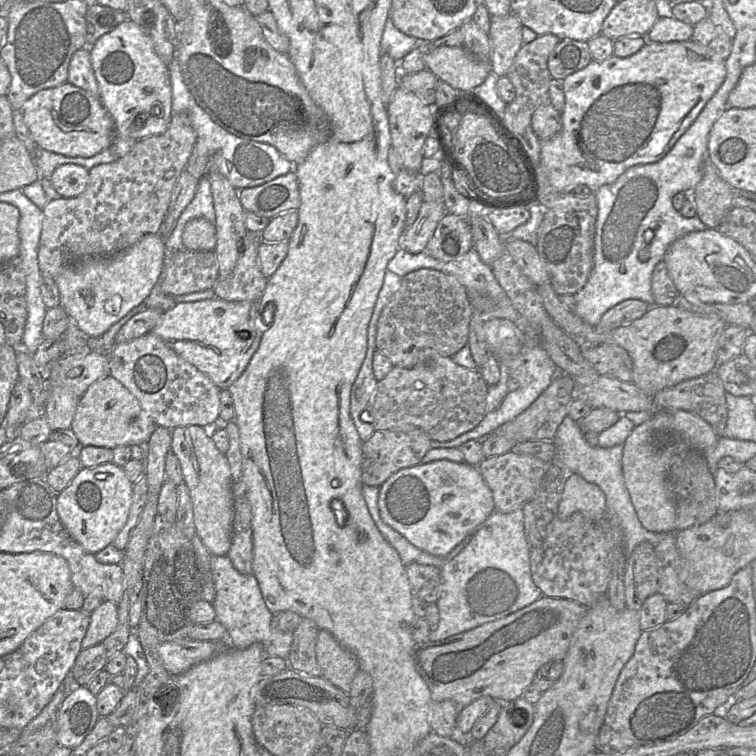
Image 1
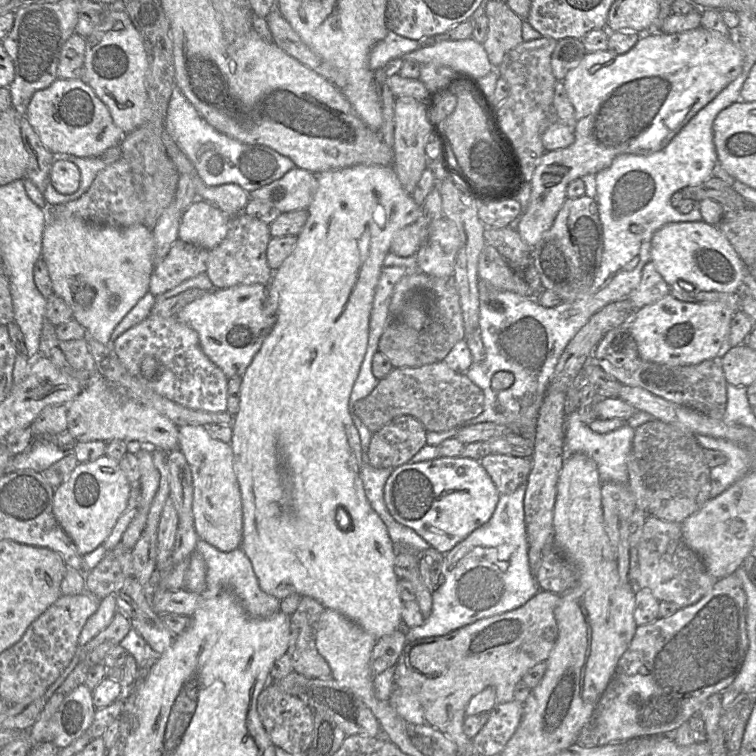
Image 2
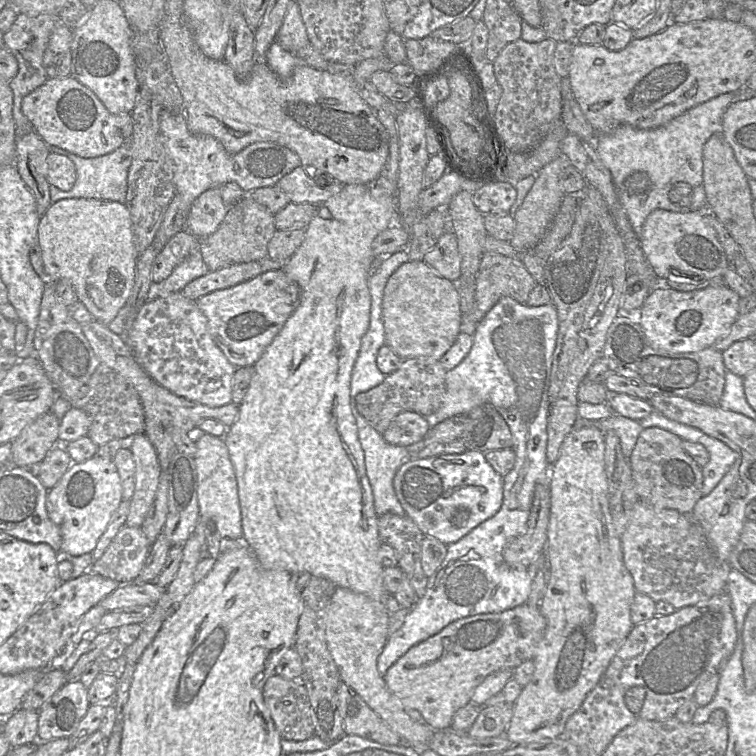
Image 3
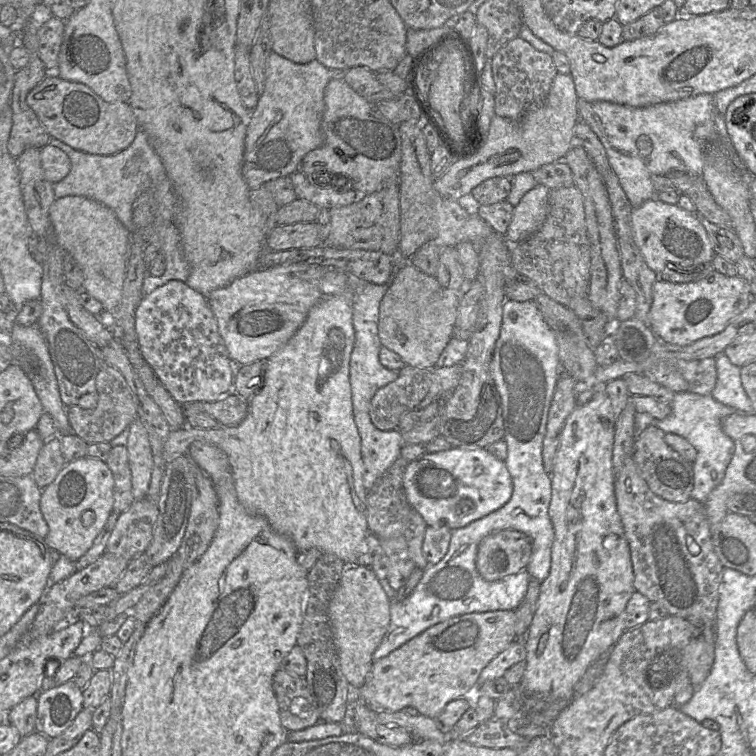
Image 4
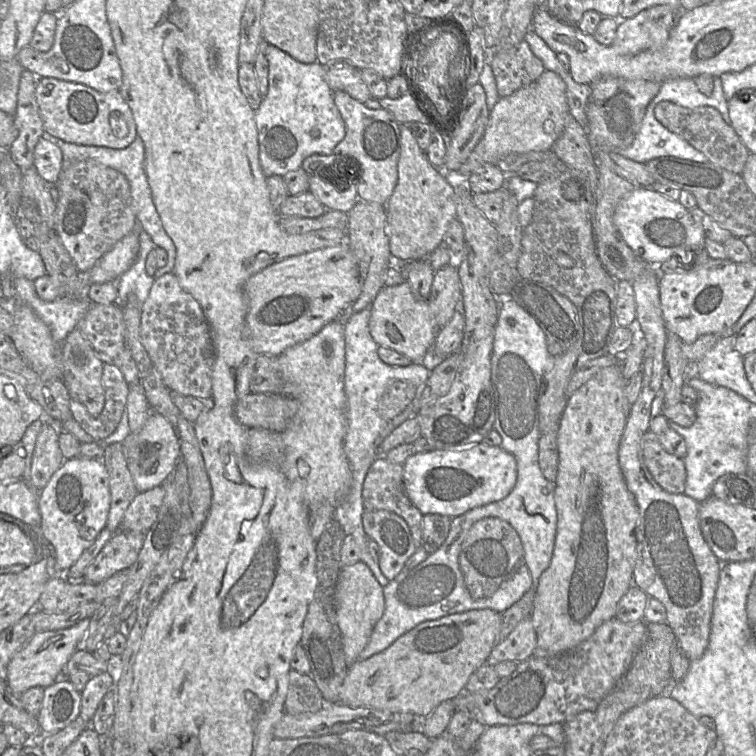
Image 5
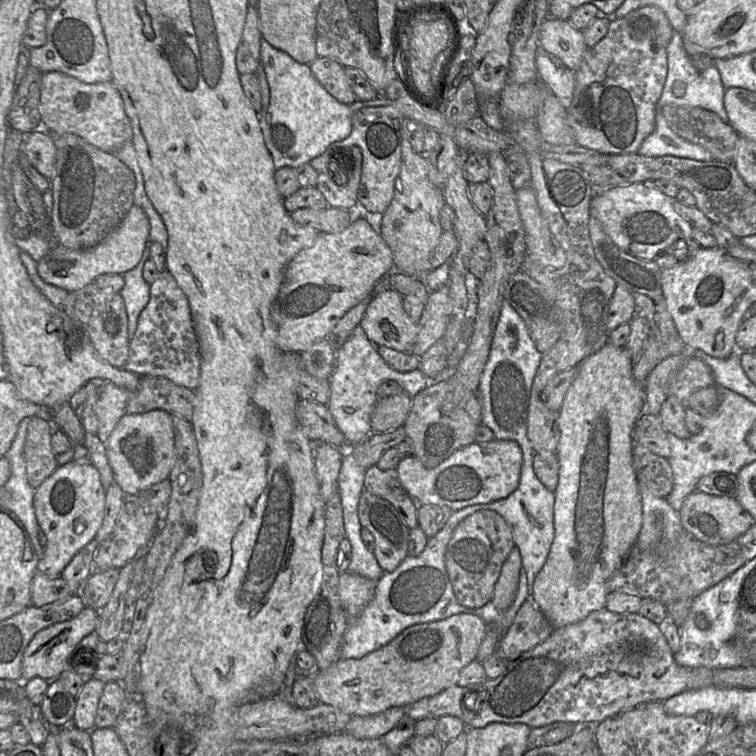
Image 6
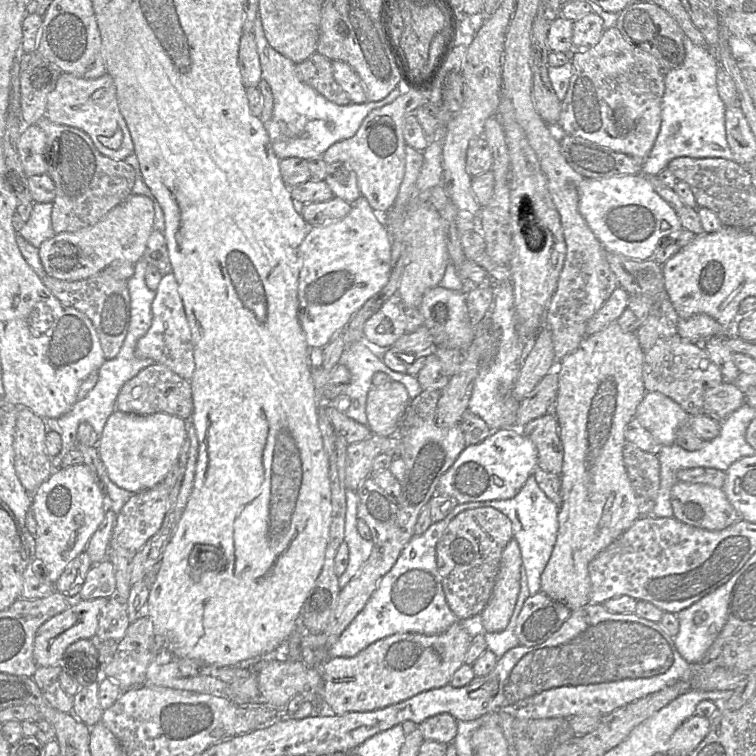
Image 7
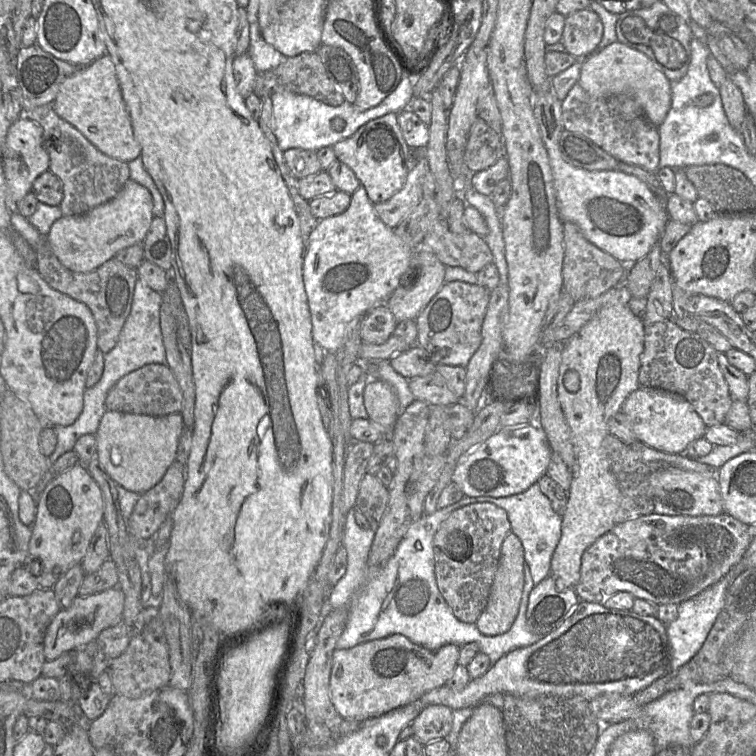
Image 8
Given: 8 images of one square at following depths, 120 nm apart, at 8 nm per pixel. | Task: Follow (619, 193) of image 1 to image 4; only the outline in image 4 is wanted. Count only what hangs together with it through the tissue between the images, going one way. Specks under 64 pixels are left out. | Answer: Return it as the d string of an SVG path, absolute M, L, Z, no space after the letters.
M699 94L682 100L660 103L646 107L631 107L607 101L588 102L578 98L579 118L586 122L605 148L609 163L633 208L650 199L658 199L652 176L666 175L671 170L681 170L702 175L705 147L695 138L698 125L714 117L714 94Z

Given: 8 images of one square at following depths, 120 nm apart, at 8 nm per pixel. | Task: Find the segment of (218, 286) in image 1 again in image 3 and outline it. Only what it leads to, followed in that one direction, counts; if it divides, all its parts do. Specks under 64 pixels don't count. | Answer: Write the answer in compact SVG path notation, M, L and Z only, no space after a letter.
M246 194L228 207L223 222L214 233L199 239L203 262L209 271L216 271L233 264L261 260L268 256L268 243L275 231L274 214Z

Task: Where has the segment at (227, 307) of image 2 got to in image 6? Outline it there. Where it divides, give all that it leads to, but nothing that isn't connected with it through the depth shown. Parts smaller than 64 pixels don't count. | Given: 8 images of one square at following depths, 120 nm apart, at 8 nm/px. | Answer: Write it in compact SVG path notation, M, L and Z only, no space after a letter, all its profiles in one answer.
M366 218L352 221L338 233L320 233L315 243L301 250L285 269L284 281L270 307L271 317L277 327L276 344L283 352L303 352L314 343L327 338L343 315L365 298L372 297L376 285L394 268L391 249L382 238L379 227L374 228Z

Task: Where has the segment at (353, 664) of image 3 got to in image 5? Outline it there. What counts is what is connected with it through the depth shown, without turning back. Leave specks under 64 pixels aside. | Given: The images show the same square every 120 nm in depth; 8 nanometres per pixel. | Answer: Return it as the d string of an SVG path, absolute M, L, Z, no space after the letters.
M362 561L343 566L335 588L334 604L347 668L354 664L367 645L375 624L385 610L383 587Z

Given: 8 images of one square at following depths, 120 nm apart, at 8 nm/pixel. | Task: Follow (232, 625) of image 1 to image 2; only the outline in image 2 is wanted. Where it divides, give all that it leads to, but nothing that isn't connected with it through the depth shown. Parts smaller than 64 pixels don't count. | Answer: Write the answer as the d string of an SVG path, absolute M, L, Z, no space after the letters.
M198 537L196 550L203 555L207 565L206 590L202 592L204 596L216 596L223 590L229 590L249 615L258 618L270 617L280 610L279 599L261 589L251 561L241 548L222 552Z

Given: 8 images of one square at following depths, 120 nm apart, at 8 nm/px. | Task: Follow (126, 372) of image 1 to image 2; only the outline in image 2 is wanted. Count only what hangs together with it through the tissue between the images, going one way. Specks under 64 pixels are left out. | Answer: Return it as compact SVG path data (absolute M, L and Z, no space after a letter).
M149 315L137 325L132 326L124 333L122 333L114 342L112 342L112 346L119 360L125 366L128 372L156 393L190 409L203 410L208 412L223 412L227 410L228 378L223 373L223 371L216 364L214 364L203 352L200 346L197 332L193 328L191 328L187 323L180 320L176 315L167 318Z

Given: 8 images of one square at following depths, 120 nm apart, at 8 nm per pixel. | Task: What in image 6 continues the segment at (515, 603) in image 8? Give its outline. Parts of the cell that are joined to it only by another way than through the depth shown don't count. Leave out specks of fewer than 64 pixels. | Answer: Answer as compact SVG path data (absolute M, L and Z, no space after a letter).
M514 547L504 562L495 585L492 603L498 610L505 611L513 604L518 590L521 567L520 551Z

